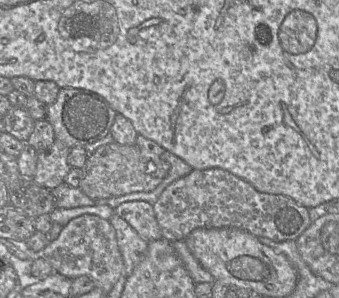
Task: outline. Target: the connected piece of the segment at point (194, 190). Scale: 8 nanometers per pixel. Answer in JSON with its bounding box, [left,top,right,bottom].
[153,168,312,242]

